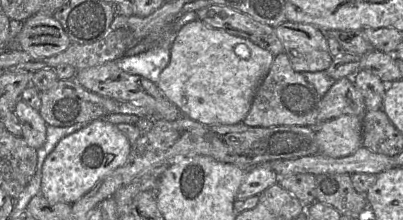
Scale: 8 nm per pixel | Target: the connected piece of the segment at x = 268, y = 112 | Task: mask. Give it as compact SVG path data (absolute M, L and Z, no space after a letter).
M285 52L274 57L272 66L258 87L243 124L251 127L285 125L316 126L318 106L322 97L304 75L293 70Z

